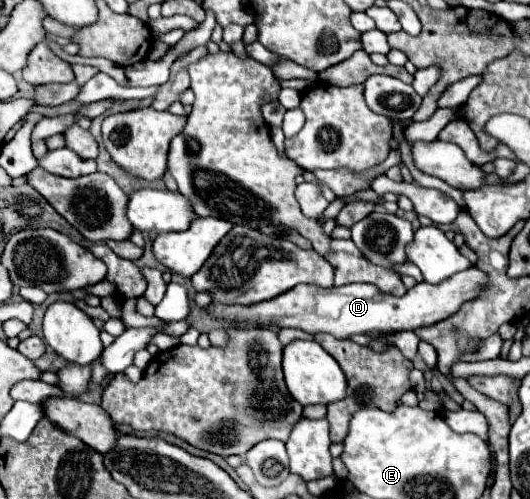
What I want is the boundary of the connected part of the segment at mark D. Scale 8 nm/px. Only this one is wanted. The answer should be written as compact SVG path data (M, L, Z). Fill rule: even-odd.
M469 267L457 275L443 279L437 285L417 283L403 297L385 295L375 285L351 283L343 287L321 289L315 285L297 285L295 289L259 305L219 305L211 303L209 311L215 317L231 321L253 321L263 327L295 327L307 333L331 333L337 339L347 339L357 333L371 331L415 331L425 325L433 325L457 313L465 301L477 299L487 285L487 273L477 267Z

